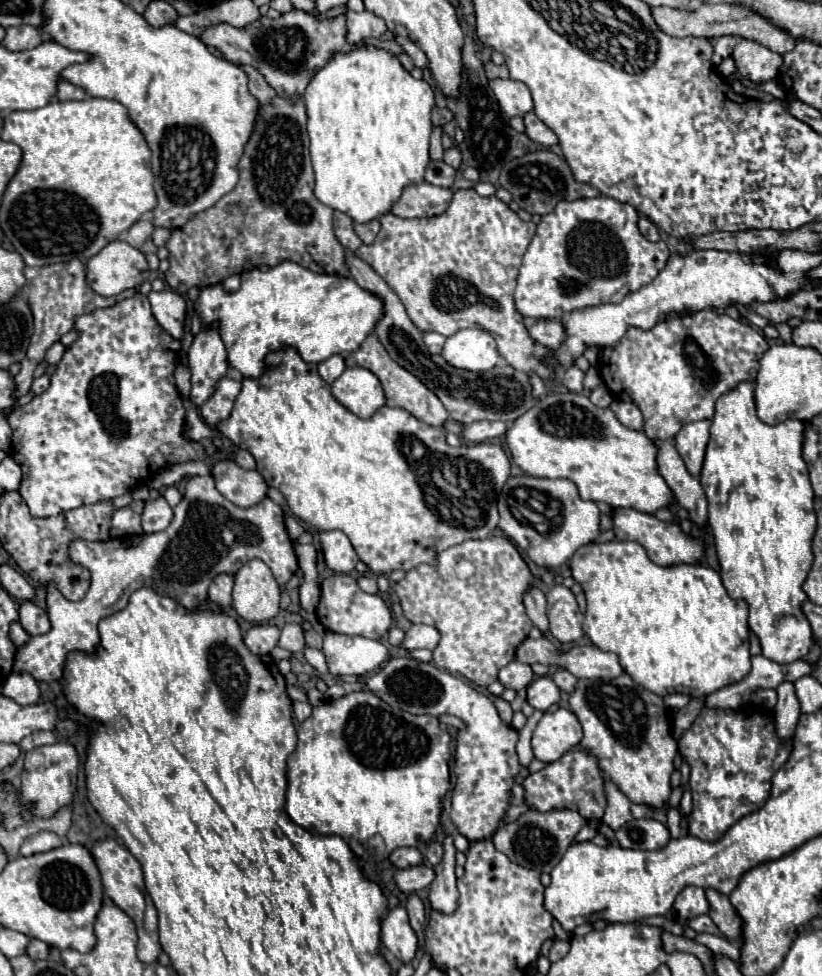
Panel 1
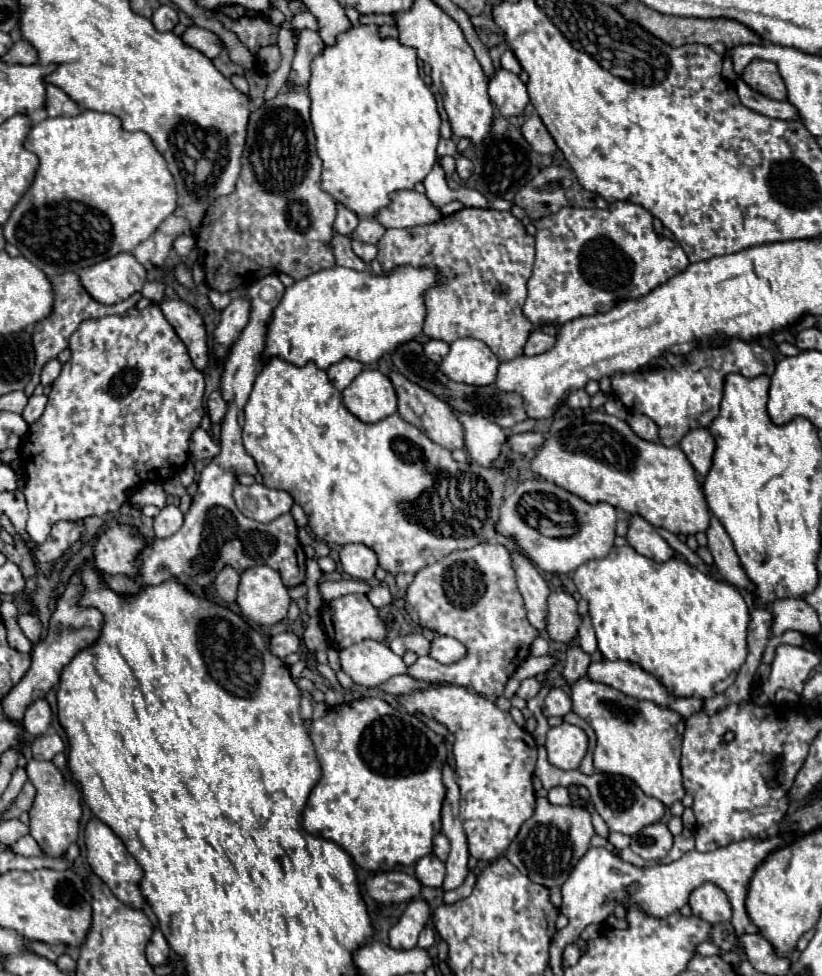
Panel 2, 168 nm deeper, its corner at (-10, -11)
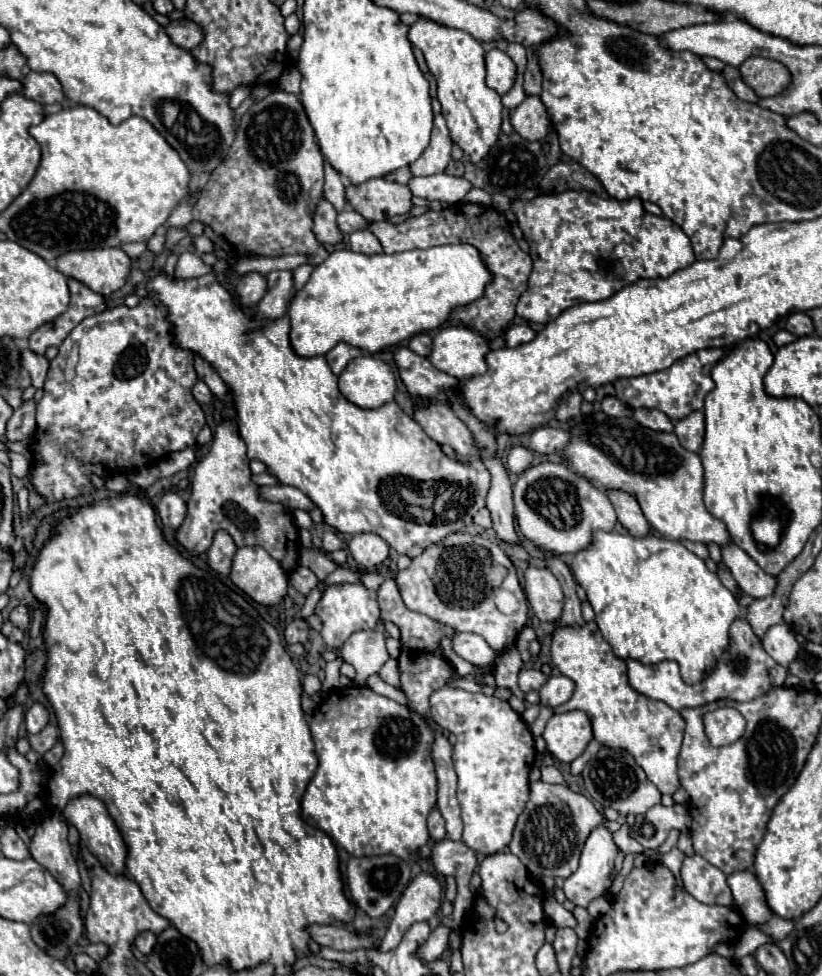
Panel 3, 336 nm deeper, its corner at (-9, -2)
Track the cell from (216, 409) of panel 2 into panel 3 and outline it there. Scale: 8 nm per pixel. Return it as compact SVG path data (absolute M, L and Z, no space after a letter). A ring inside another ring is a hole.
M199 381L199 383L193 387L193 397L195 397L201 405L205 405L205 403L211 403L211 401L213 401L211 389L209 389L203 381Z

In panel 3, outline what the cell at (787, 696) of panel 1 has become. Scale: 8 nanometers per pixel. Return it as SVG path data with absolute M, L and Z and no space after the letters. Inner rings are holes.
M779 623L779 625L773 625L763 641L761 641L763 649L781 665L781 667L789 667L799 651L801 651L801 645L797 643L793 631L789 631L789 625L787 623Z

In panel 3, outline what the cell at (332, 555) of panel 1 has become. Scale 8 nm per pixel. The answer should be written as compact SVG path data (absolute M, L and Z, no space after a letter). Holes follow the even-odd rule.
M359 533L349 541L349 555L363 569L373 569L389 555L389 545L375 533Z

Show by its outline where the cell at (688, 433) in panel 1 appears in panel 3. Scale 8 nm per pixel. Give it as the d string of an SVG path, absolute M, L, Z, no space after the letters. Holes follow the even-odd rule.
M693 411L691 415L687 415L685 419L675 423L675 435L679 437L681 445L687 451L697 453L703 445L705 439L705 417L703 411Z

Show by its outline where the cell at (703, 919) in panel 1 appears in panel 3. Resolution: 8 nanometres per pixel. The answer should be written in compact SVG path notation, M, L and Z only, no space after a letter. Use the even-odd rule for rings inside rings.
M673 847L669 853L665 853L663 855L663 865L673 873L673 875L676 875L676 888L678 890L683 889L683 882L680 877L680 871L681 871L681 863L683 863L683 859L685 859L685 855L677 849L677 847Z

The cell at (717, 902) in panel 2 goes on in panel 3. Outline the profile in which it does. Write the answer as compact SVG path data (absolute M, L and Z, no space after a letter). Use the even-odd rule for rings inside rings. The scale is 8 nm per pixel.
M701 855L685 857L681 867L681 879L685 891L705 905L735 907L731 889L727 887L727 875L715 865L707 863Z

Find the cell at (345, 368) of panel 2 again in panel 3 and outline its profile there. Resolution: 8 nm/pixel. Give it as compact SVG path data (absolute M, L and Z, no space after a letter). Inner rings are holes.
M339 343L339 345L335 345L325 357L327 357L327 361L329 361L331 371L333 371L335 375L339 375L339 373L347 367L347 363L349 363L351 359L359 357L361 353L363 353L363 351L357 349L357 347L351 347L351 345L347 345L347 343Z

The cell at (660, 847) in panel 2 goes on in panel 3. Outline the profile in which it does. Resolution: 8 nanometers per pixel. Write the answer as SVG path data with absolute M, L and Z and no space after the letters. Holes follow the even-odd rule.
M655 805L647 813L637 817L635 839L647 849L657 849L663 845L671 829L687 831L689 825L691 817L685 805L673 805L673 807Z

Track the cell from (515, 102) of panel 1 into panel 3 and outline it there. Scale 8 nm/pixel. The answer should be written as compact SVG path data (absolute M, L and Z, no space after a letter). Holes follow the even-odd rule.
M493 49L485 55L485 65L487 65L487 87L497 91L499 95L505 95L517 79L517 69L511 57L501 49Z

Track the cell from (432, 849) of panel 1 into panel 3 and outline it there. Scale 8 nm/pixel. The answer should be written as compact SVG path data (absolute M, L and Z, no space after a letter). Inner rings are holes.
M433 809L433 811L431 811L431 815L429 815L427 823L429 823L429 835L431 835L431 839L433 839L433 841L443 841L443 839L447 837L445 821L443 821L443 817L441 817L441 813L439 813L437 809Z

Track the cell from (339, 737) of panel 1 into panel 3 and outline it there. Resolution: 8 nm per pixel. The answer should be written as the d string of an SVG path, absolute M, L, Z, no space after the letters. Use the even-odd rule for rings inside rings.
M353 687L347 693L347 699L351 697L349 693L359 693L361 699L359 701L347 701L343 703L341 699L341 691L333 691L331 697L325 699L323 705L319 705L319 709L315 711L313 715L313 721L311 721L311 735L313 735L313 741L315 741L315 751L319 755L319 769L317 773L313 775L313 779L309 781L307 785L307 791L303 795L303 801L301 801L301 817L305 823L325 831L337 845L341 845L343 849L347 849L351 855L395 855L399 859L409 859L417 849L421 849L423 845L427 845L429 841L429 833L427 833L427 815L435 809L437 805L437 775L435 775L435 765L433 765L433 759L431 759L431 747L433 747L433 729L429 727L429 723L413 709L409 709L407 705L399 705L383 695L377 695L373 693L371 689L367 687Z

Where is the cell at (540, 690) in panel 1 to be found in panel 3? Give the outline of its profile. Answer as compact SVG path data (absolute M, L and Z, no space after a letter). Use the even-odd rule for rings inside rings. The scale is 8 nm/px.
M551 675L547 679L547 683L539 689L541 705L559 707L559 705L563 705L563 703L567 703L571 699L573 689L575 689L575 683L569 677L565 677L565 675Z

